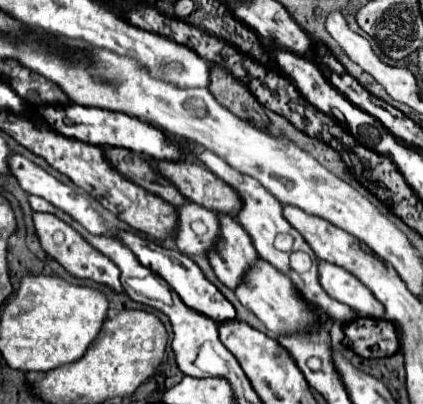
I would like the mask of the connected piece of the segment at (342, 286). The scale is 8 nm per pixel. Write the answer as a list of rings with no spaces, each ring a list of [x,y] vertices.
[[[318,262],[318,270],[320,270],[320,284],[328,296],[354,308],[360,316],[372,316],[378,320],[384,316],[382,302],[350,272],[330,262]]]

